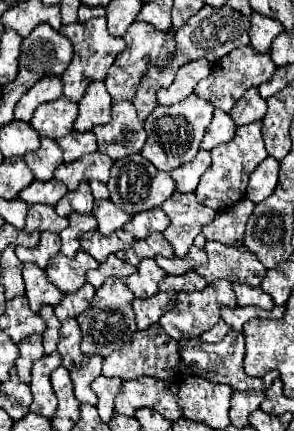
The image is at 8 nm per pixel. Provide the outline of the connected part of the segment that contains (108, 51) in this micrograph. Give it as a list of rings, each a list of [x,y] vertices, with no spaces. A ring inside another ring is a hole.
[[[97,17],[97,19],[91,19],[87,23],[69,23],[69,25],[63,25],[61,27],[61,35],[65,35],[73,47],[75,47],[75,55],[73,55],[73,61],[71,65],[67,67],[67,71],[61,75],[63,79],[63,95],[69,99],[69,101],[79,101],[87,89],[89,83],[93,81],[103,81],[109,67],[113,65],[117,53],[121,53],[125,49],[125,41],[119,37],[113,37],[109,35],[107,31],[107,23],[105,23],[105,17]]]

